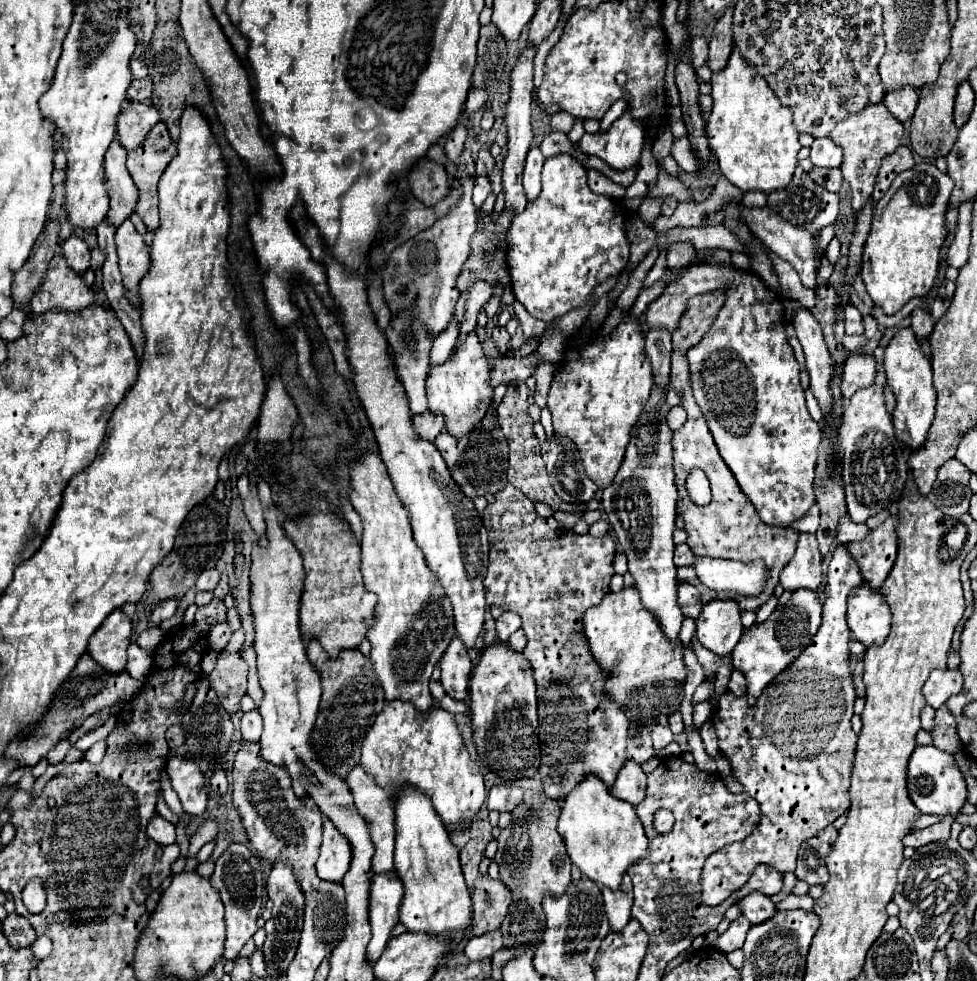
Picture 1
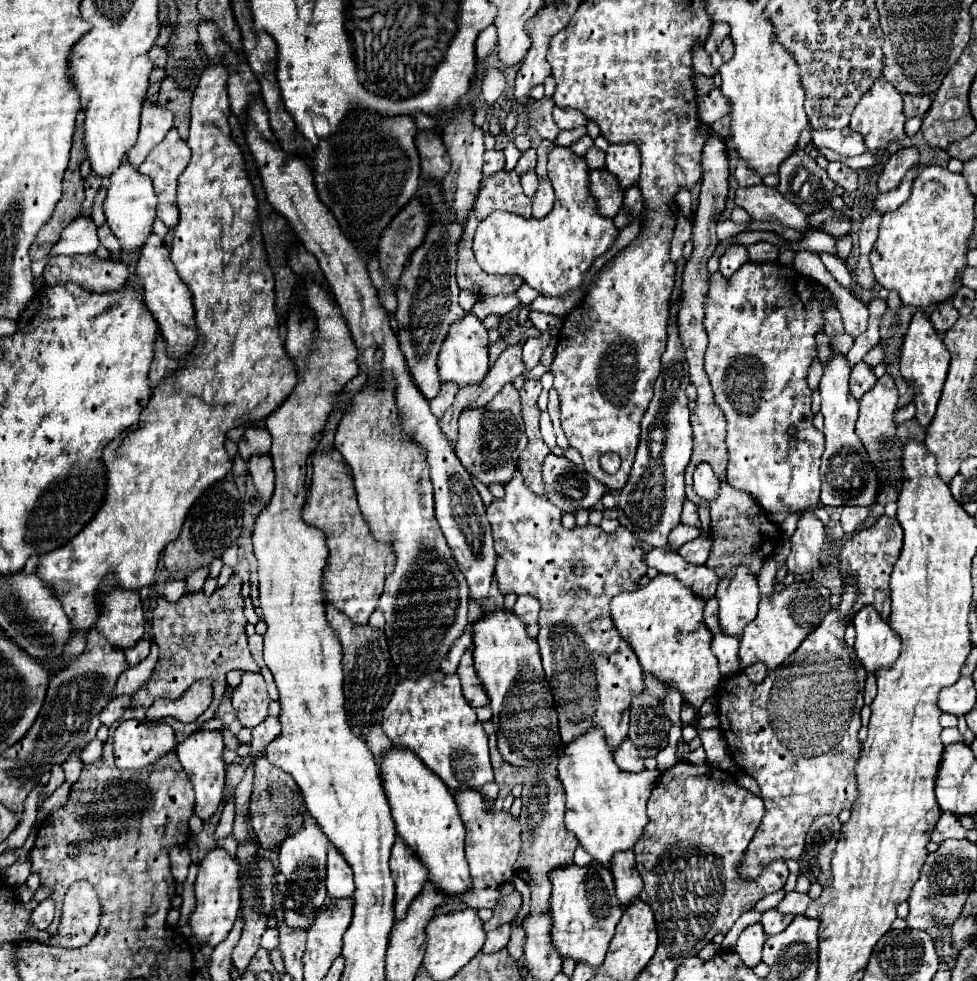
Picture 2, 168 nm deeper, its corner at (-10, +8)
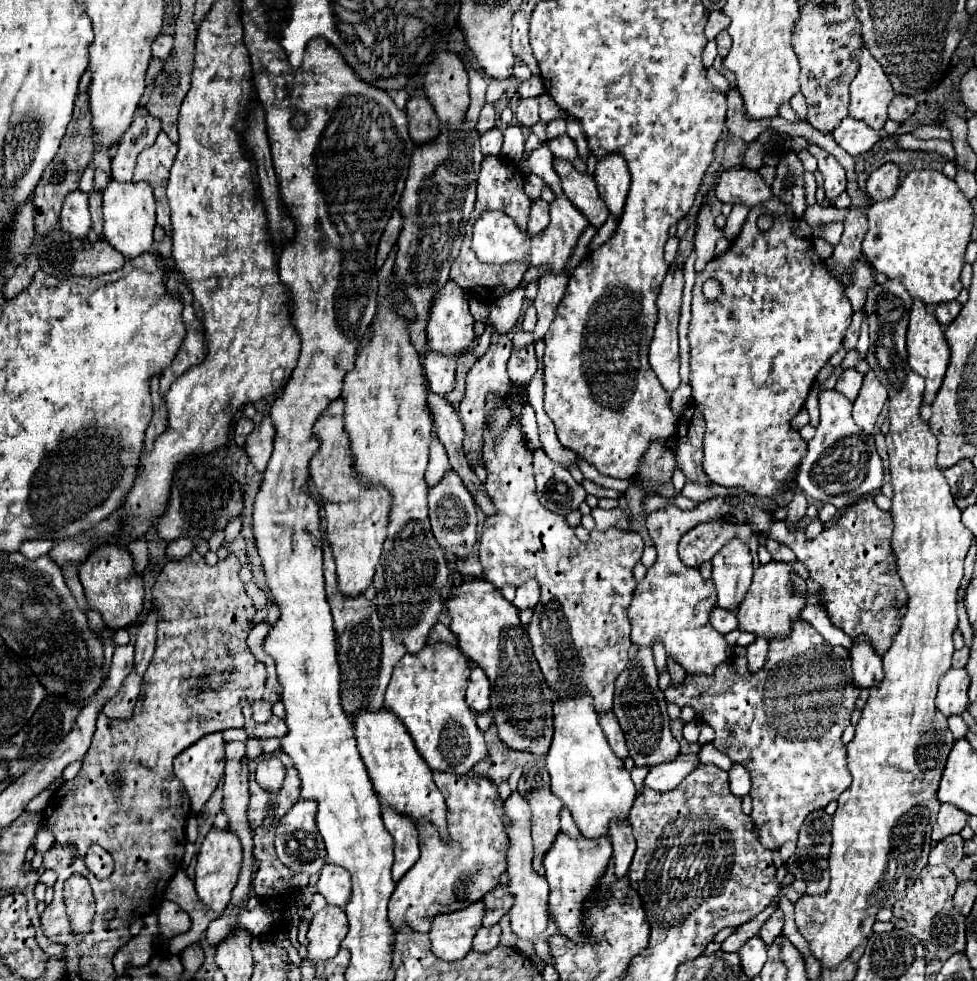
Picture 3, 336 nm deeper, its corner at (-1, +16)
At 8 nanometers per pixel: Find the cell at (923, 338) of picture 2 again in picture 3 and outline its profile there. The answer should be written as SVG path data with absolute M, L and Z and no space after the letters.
M915 300L913 302L911 316L909 316L909 328L907 328L907 360L909 360L909 368L913 368L913 372L917 372L919 376L925 378L923 404L931 404L933 398L935 398L935 394L937 394L937 390L939 390L939 384L941 384L941 380L945 376L947 364L949 364L949 346L945 342L943 328L935 320L935 314L921 300Z

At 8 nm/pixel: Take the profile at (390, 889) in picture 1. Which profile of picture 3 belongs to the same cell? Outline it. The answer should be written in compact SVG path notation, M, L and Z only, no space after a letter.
M391 808L383 810L383 822L395 840L395 860L393 860L391 874L393 874L393 880L399 882L401 876L419 858L417 828L415 828L415 824L411 824L411 820L403 820L403 816L395 816L395 812L391 812Z

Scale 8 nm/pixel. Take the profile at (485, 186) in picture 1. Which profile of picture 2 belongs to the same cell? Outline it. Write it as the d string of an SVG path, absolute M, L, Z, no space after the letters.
M500 148L496 150L490 150L484 154L484 176L490 176L490 174L496 174L498 170L504 168L504 152Z

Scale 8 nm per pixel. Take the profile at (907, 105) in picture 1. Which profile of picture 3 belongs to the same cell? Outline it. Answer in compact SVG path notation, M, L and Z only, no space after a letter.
M897 94L889 104L889 118L895 122L903 122L915 112L915 108L917 108L917 100L913 96Z

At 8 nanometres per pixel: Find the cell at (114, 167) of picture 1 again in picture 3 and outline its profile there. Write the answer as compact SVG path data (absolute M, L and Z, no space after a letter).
M109 180L103 190L103 218L105 218L105 240L123 252L127 258L135 258L151 250L153 228L155 228L155 198L147 182L119 182Z

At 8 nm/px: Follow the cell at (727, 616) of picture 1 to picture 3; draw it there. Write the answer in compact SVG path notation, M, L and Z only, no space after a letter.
M733 540L713 556L711 580L717 590L717 606L735 612L749 590L753 566L747 544Z

